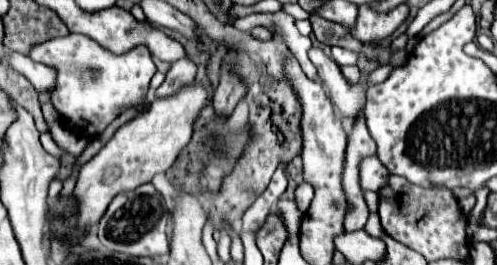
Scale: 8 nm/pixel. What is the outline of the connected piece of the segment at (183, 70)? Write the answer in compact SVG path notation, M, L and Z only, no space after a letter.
M174 62L170 66L170 70L166 72L166 80L162 82L162 86L156 90L156 96L168 96L174 94L176 90L180 90L180 86L184 82L192 82L196 78L196 64L184 64L184 62Z

